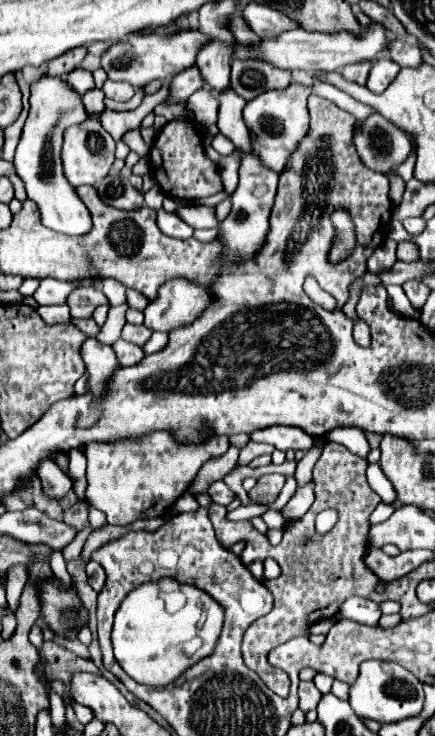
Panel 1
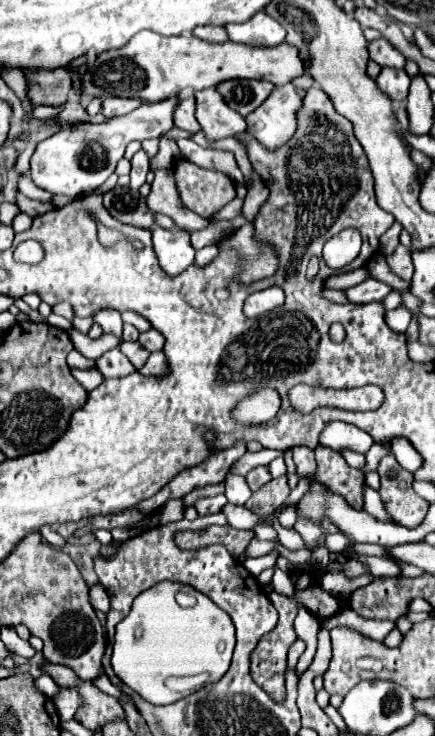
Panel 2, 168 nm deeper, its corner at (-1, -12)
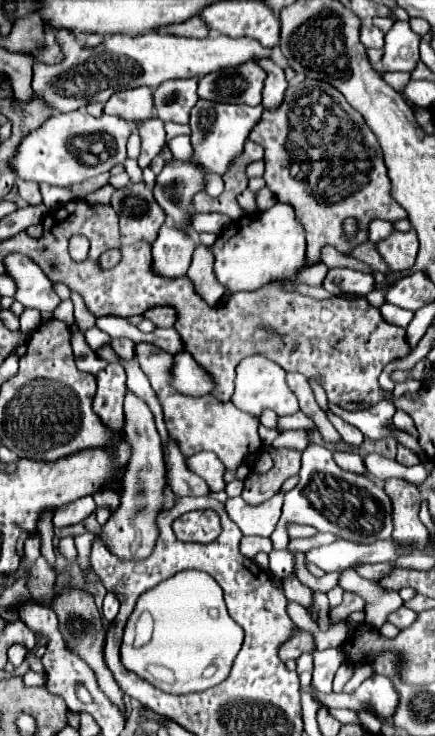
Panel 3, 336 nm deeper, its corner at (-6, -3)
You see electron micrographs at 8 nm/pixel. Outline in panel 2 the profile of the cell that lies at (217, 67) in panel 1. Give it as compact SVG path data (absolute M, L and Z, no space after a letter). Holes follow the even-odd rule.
M217 86L197 90L195 100L197 100L195 116L197 116L197 122L201 124L201 130L205 132L207 140L215 142L215 140L245 132L245 118L241 114L233 112L225 104L225 98L217 92Z

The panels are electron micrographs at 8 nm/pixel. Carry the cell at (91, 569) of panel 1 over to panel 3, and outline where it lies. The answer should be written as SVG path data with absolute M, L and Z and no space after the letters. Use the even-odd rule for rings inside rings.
M108 593L108 595L104 597L104 617L106 617L108 621L112 621L112 619L116 617L116 613L118 613L118 607L120 607L120 603L118 603L116 595L114 595L114 593Z

